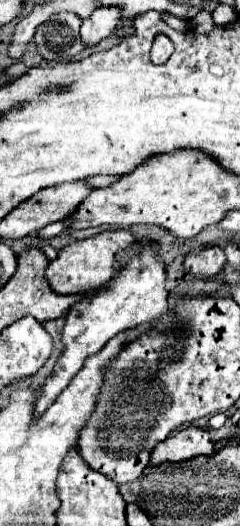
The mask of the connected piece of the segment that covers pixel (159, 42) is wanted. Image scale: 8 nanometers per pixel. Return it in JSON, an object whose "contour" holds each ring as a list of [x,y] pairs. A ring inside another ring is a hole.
{"contour":[[[158,34],[152,46],[152,62],[164,64],[172,56],[172,52],[174,52],[174,44],[164,34]]]}

